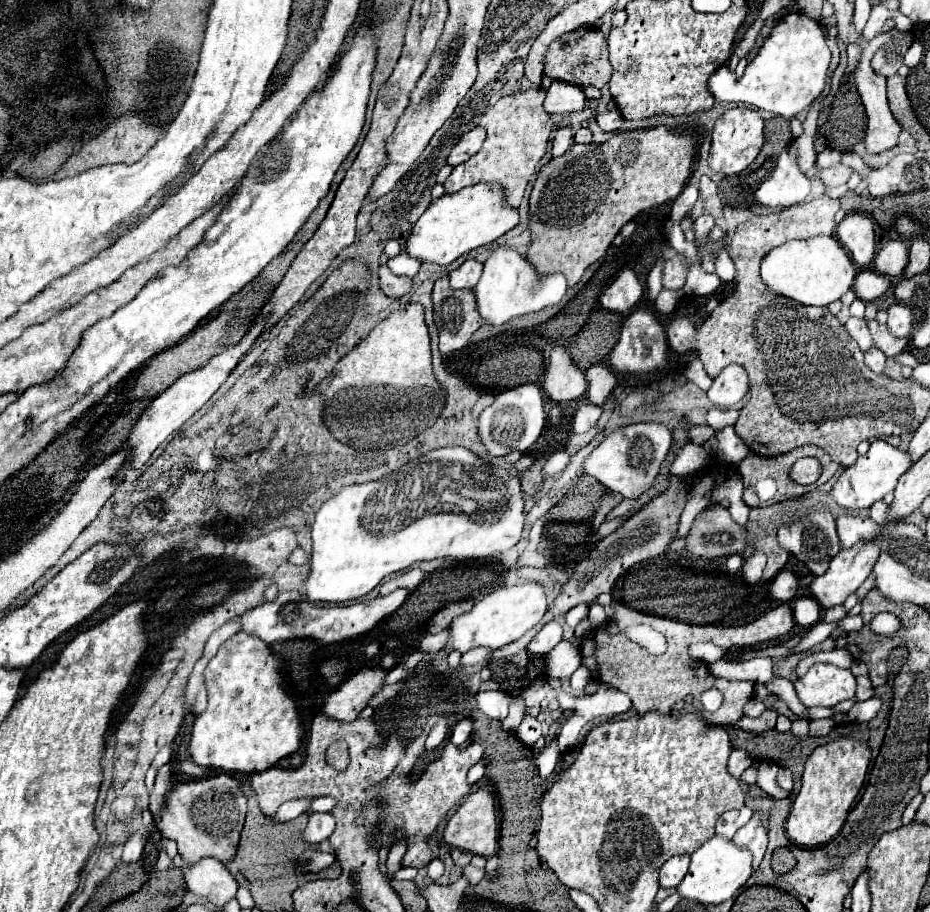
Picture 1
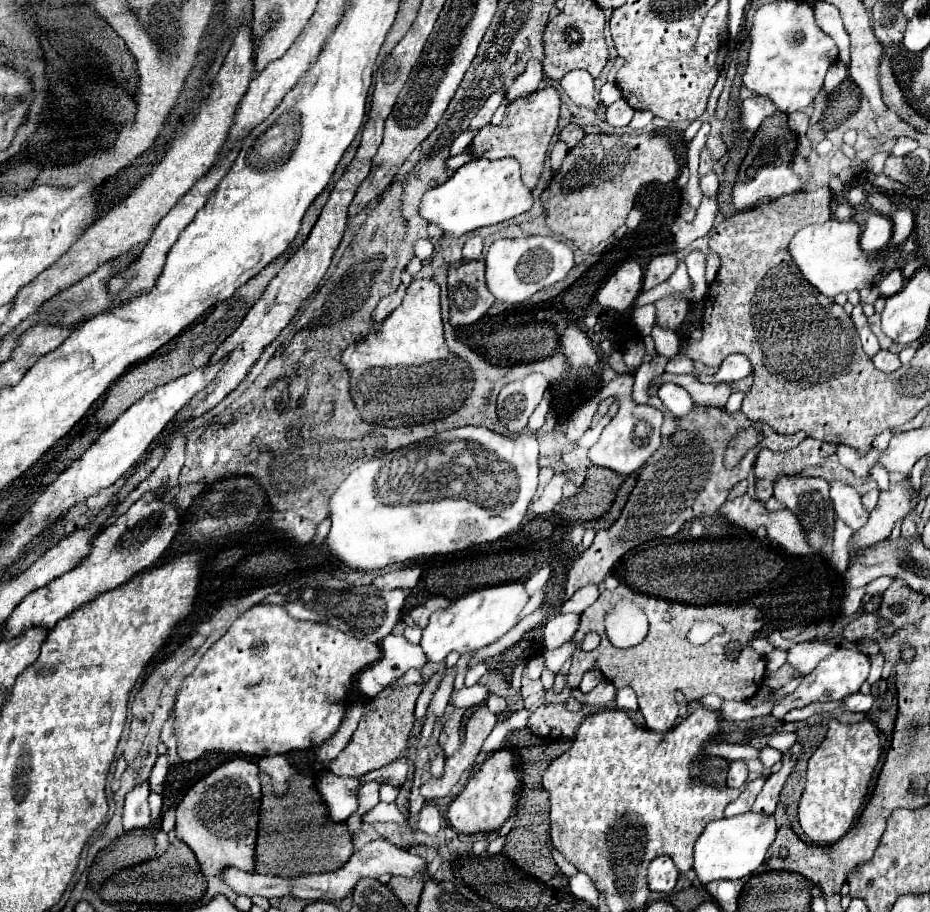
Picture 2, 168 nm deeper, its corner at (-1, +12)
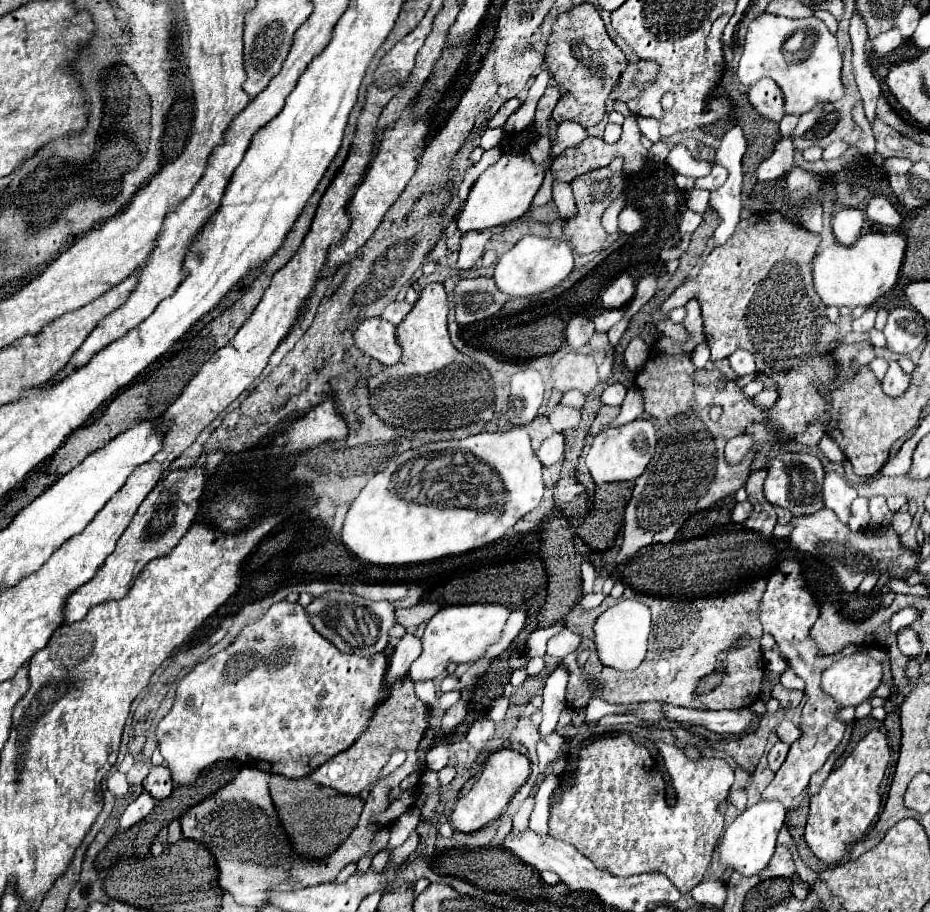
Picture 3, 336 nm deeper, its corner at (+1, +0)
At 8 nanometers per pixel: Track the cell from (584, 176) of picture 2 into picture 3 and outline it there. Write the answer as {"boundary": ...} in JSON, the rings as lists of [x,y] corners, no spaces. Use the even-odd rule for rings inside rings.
{"boundary":[[[598,168],[598,170],[592,170],[588,174],[578,176],[570,186],[574,190],[574,200],[576,200],[576,206],[578,206],[578,214],[574,218],[566,220],[564,236],[570,240],[570,244],[574,246],[574,250],[578,254],[592,254],[592,252],[600,250],[606,242],[606,230],[600,224],[600,216],[620,194],[620,190],[624,186],[624,178],[614,174],[610,168]]]}

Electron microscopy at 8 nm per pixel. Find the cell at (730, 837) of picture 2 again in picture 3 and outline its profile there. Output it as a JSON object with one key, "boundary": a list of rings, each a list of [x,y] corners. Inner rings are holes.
{"boundary":[[[758,800],[754,806],[746,808],[724,832],[720,842],[720,862],[724,868],[738,870],[744,876],[754,876],[764,870],[774,854],[776,836],[784,826],[788,808],[778,804],[778,800]]]}

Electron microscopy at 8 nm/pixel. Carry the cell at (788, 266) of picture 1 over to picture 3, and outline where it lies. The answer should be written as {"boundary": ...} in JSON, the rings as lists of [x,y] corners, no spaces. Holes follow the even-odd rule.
{"boundary":[[[870,232],[860,236],[854,246],[832,244],[814,258],[814,288],[826,306],[868,308],[896,286],[902,258],[904,250],[900,232]]]}

